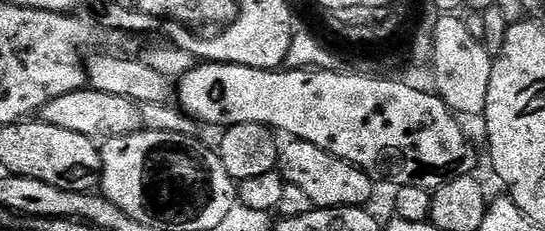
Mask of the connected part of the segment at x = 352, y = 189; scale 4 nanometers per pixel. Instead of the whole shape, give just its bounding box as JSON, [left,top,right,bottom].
[278,139,374,208]

